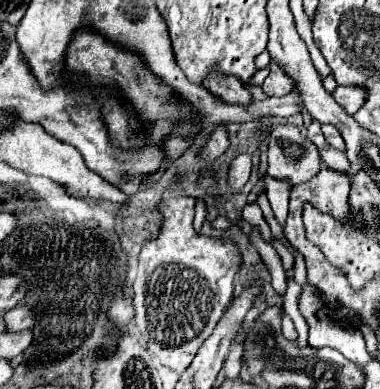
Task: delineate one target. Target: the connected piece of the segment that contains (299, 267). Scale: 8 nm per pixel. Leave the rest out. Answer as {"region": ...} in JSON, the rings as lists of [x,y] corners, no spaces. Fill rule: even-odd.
{"region":[[[288,245],[288,251],[292,253],[294,257],[294,281],[304,285],[306,283],[306,263],[304,263],[304,257],[300,255],[300,251],[296,251],[296,247]]]}

